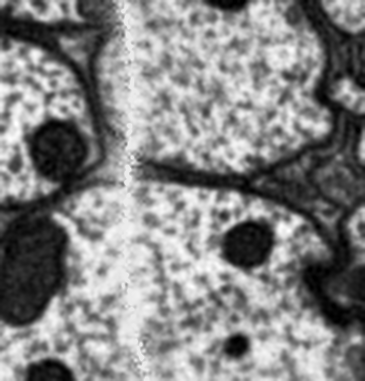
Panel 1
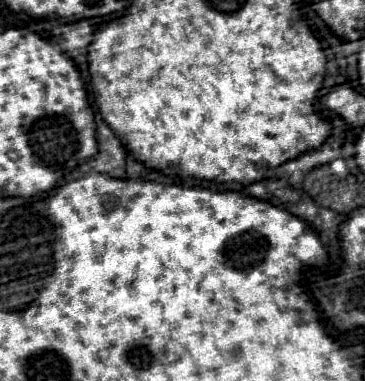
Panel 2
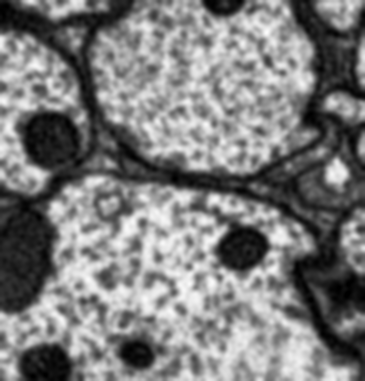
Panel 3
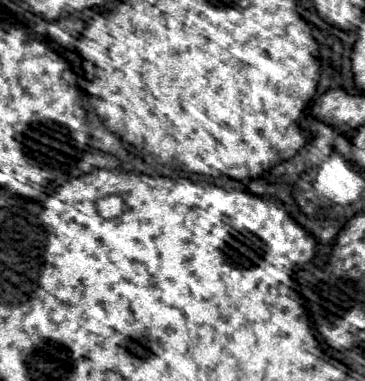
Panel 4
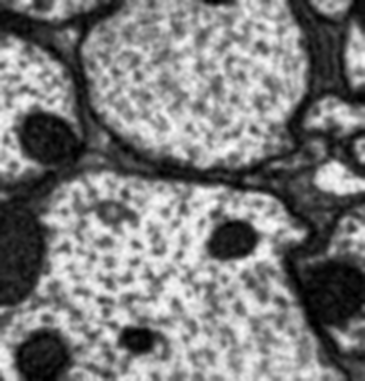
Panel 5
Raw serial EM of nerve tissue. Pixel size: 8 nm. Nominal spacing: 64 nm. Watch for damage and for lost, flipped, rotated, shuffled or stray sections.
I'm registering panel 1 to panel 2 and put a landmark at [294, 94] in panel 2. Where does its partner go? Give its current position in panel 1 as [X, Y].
[293, 86]

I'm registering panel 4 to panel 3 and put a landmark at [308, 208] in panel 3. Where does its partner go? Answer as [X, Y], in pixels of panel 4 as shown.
[310, 217]

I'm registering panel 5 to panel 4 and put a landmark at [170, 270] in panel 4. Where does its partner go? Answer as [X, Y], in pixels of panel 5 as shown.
[167, 269]

